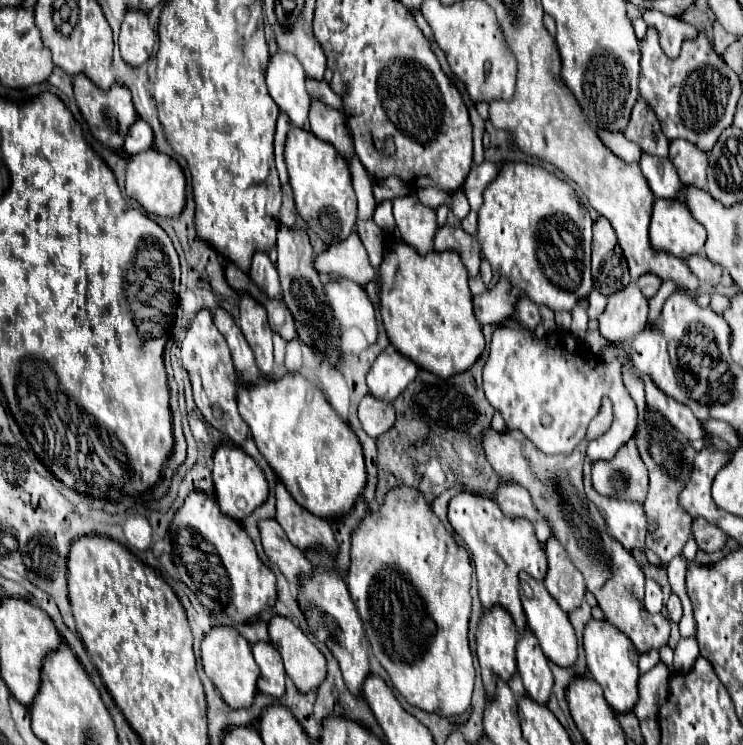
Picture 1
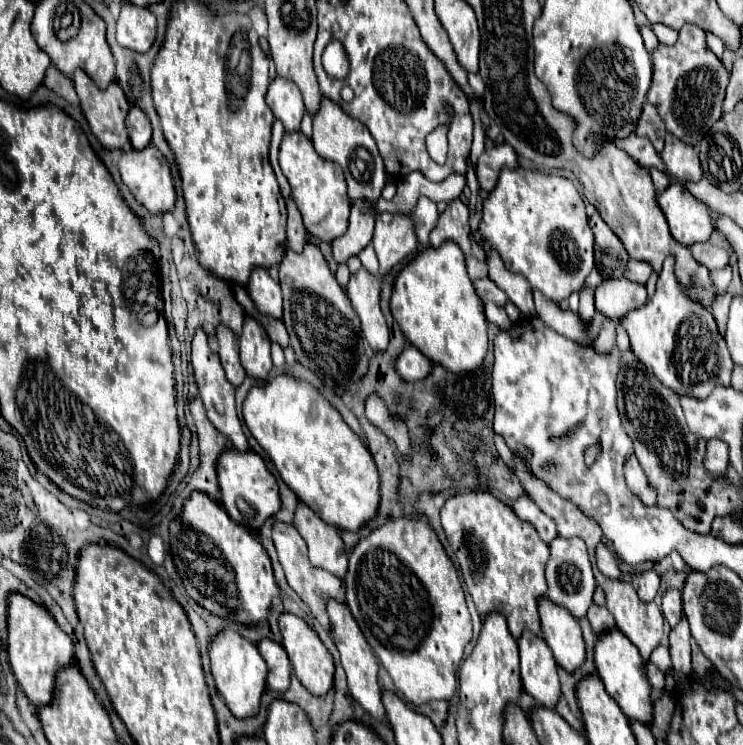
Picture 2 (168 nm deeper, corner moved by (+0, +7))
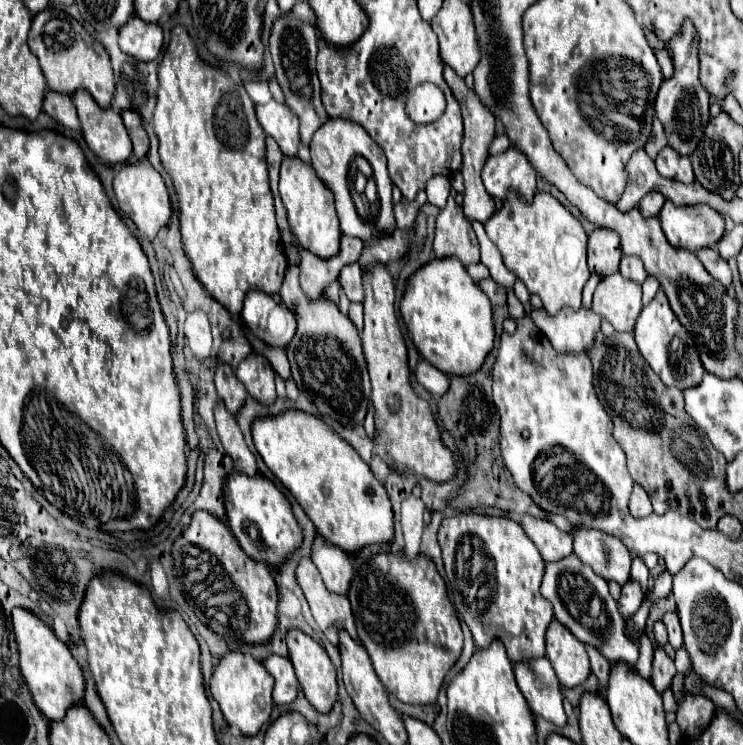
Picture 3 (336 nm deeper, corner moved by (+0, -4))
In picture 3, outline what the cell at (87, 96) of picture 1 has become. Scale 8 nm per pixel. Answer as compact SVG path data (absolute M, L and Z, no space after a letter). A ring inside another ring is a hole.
M85 90L73 94L81 130L91 152L105 164L123 164L131 158L131 138L113 108L101 108Z

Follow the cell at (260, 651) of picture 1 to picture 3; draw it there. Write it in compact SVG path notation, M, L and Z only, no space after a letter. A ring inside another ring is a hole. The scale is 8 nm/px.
M269 656L263 666L267 668L267 672L275 678L275 688L273 688L273 702L275 704L291 704L297 696L299 690L299 682L293 670L293 664L283 658L283 656Z

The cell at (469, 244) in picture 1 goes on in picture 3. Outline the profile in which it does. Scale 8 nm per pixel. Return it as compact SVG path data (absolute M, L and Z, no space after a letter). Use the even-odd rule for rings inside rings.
M451 196L447 206L437 216L433 252L437 258L455 256L463 262L463 266L479 262L477 236L471 228L471 222L465 220L463 210L457 206L455 198Z

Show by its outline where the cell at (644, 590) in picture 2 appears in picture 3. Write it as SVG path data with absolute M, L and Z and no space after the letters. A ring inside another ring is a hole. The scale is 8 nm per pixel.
M629 580L623 590L621 590L621 600L619 600L619 612L623 616L635 614L643 602L643 588L637 580Z

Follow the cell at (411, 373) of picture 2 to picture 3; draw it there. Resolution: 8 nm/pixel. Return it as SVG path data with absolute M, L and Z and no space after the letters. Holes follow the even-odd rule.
M421 360L421 362L417 364L415 380L417 380L425 390L429 390L429 392L435 394L435 396L445 394L447 388L449 388L449 376L443 374L443 372L439 372L435 366L431 366L431 364L425 362L425 360Z

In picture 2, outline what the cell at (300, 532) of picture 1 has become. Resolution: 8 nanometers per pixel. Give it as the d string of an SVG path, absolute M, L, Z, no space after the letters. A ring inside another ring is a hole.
M299 503L297 507L295 529L299 531L299 535L305 539L309 547L309 561L315 567L321 567L343 579L347 573L347 555L343 555L345 547L339 529L327 525L303 503Z

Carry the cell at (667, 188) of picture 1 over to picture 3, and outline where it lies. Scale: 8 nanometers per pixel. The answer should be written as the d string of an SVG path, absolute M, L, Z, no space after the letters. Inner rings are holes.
M649 192L639 202L639 208L641 208L643 216L657 216L661 212L663 204L665 204L665 196L661 196L661 192Z

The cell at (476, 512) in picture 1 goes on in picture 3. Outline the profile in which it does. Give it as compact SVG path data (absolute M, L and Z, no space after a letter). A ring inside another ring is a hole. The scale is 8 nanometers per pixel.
M461 514L455 518L443 518L439 528L439 546L443 552L453 606L459 618L463 618L471 628L475 644L479 648L487 648L493 638L499 638L505 644L511 662L545 656L545 630L553 620L553 608L539 592L541 576L545 574L545 560L523 528L503 516Z

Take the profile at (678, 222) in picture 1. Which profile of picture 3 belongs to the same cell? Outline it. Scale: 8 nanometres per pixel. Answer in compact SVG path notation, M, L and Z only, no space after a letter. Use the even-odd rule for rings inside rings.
M667 200L659 220L669 244L691 252L715 246L725 232L723 216L705 204L675 206Z

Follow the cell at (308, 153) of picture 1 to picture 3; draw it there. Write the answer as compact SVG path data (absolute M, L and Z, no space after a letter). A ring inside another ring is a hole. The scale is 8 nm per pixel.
M285 156L281 162L279 194L287 208L289 226L291 226L293 236L297 238L297 244L301 244L301 248L311 250L313 254L317 254L321 258L335 256L339 252L341 228L339 228L339 220L337 220L335 204L333 204L333 192L329 192L325 188L325 184L321 184L321 180L317 180L317 172L313 172L313 166L305 164L297 156L295 158Z

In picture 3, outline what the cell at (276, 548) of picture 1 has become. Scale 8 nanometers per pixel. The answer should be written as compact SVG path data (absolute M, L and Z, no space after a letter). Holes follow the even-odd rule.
M309 556L301 558L301 562L295 570L295 578L309 602L309 608L311 608L311 614L313 614L317 626L321 628L321 632L327 636L327 640L333 646L337 646L337 630L341 630L341 628L345 628L355 640L359 640L357 632L355 632L349 598L341 596L341 594L333 594L325 588L323 580Z

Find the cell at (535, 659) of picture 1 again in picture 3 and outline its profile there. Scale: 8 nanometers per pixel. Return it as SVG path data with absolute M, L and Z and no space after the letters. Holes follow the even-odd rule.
M529 658L517 662L515 678L533 714L543 716L557 726L565 726L567 716L563 710L561 684L547 658Z

